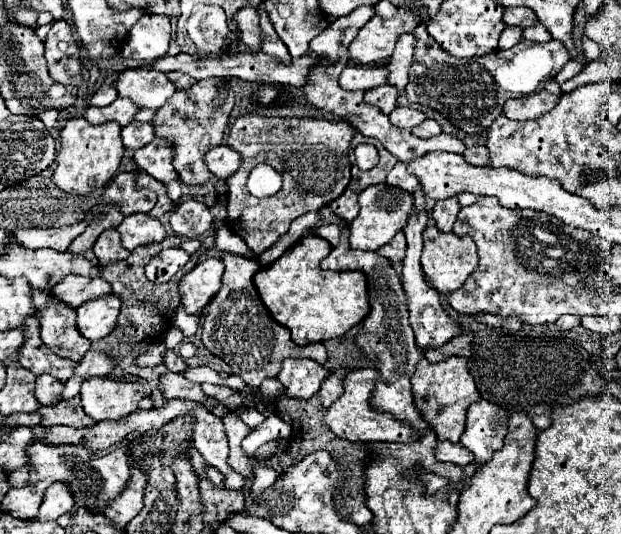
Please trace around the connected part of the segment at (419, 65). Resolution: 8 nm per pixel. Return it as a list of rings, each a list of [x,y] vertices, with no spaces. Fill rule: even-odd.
[[[424,26],[416,28],[414,36],[418,44],[410,66],[410,82],[404,88],[408,102],[438,110],[458,130],[474,136],[480,136],[490,128],[492,120],[502,114],[506,100],[538,92],[540,84],[554,78],[556,72],[570,60],[570,52],[560,40],[550,40],[546,44],[520,40],[510,50],[498,48],[484,56],[456,58],[440,48],[436,40],[430,40]]]

